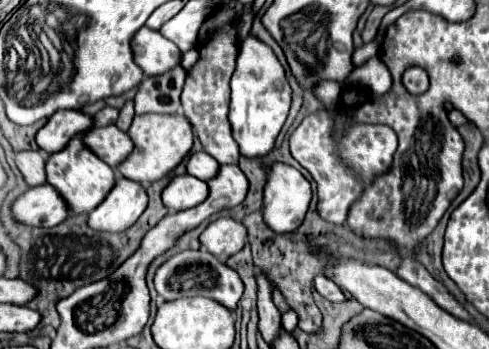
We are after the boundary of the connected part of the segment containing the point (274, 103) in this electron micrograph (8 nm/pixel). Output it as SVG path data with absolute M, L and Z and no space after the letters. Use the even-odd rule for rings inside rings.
M248 34L242 40L230 88L232 88L230 124L242 156L256 158L268 154L274 148L274 140L286 122L292 100L292 88L288 84L284 66L280 64L280 60L266 42L258 40L252 34Z

